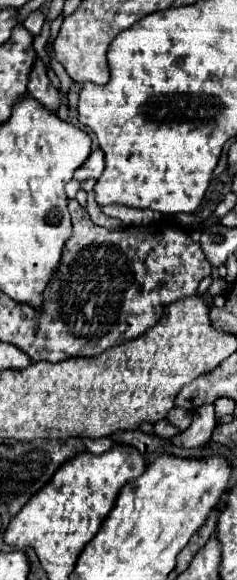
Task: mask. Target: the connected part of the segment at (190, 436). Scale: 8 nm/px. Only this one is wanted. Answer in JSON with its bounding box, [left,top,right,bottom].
[164,405,214,447]

